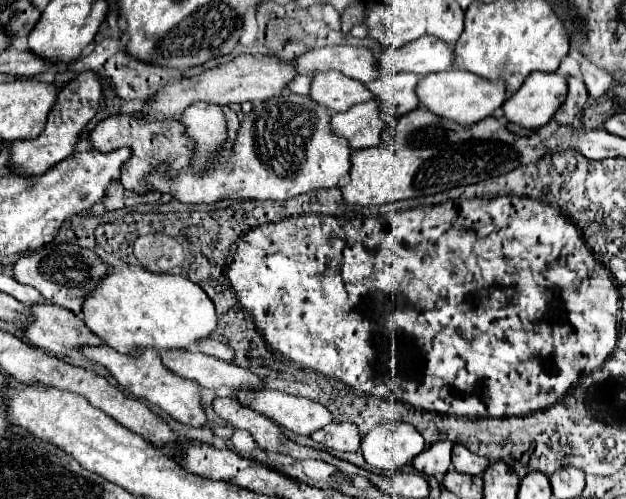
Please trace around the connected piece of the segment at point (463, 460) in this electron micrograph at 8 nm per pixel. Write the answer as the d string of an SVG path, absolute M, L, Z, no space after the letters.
M455 444L453 446L453 468L461 474L483 474L483 470L487 468L489 460L485 456L477 456L471 450L467 450L463 444Z

